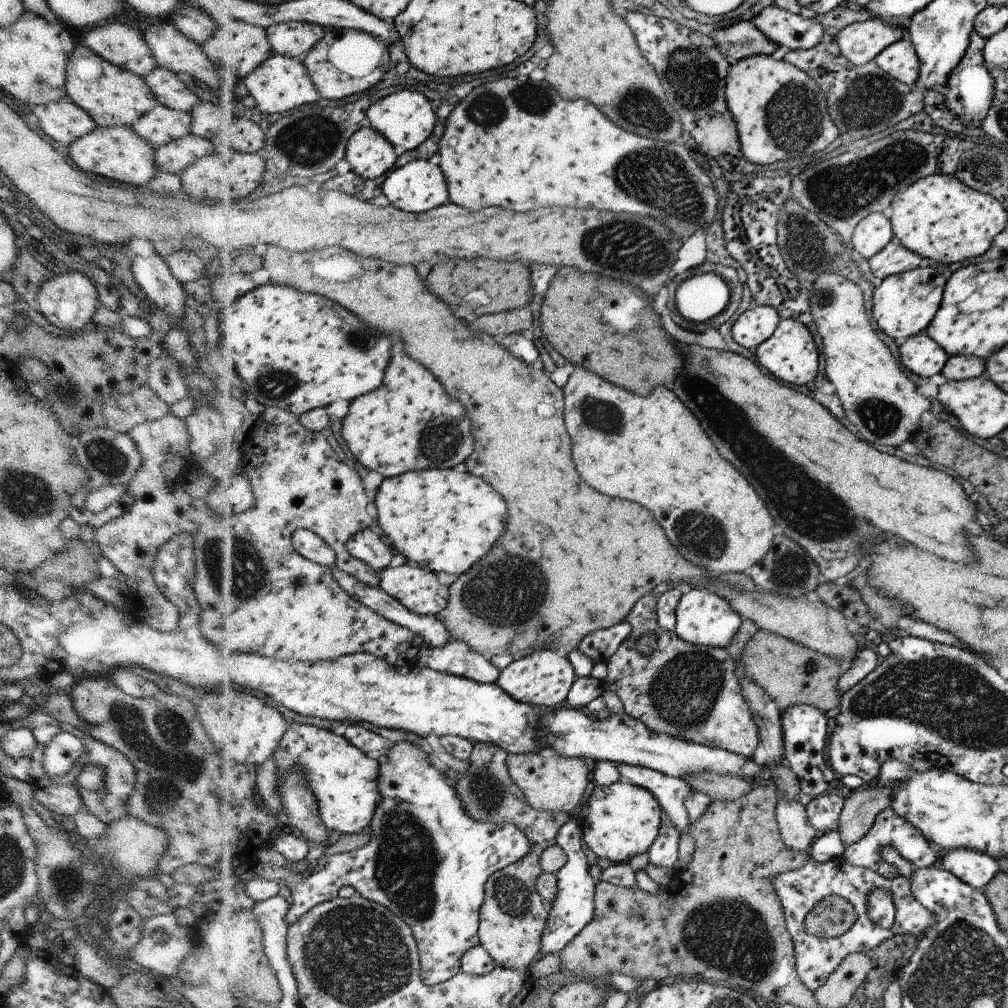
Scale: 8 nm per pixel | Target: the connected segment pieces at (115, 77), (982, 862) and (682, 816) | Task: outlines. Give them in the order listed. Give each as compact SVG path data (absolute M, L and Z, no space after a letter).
M82 42L71 52L65 66L67 98L83 108L98 127L129 127L158 105L143 77L104 60Z
M968 848L948 850L942 858L942 866L971 888L981 891L995 879L1001 870L997 860L988 853Z
M617 764L622 780L648 789L661 804L665 816L680 830L686 830L689 825L688 814L684 808L684 800L692 796L692 788L680 778L667 776L644 766L631 766L630 764Z

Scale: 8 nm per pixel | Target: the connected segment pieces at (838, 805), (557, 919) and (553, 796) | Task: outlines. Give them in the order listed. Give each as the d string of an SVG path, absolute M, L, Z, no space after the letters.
M827 793L824 796L813 798L805 806L808 822L818 835L836 831L839 824L839 817L845 803L845 794Z
M572 819L568 820L558 830L555 839L555 845L564 850L567 862L555 875L558 892L556 892L554 902L548 907L549 920L546 928L546 938L542 940L542 952L544 954L548 954L548 952L559 954L560 950L583 931L596 915L597 886L594 885L594 880L590 876L587 856L582 850L582 829L573 821Z
M507 754L507 766L510 778L522 792L527 804L538 812L564 812L574 810L590 782L588 766L582 758L554 757L542 758L542 754Z

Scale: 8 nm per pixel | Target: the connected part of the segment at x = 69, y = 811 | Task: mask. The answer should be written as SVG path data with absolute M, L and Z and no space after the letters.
M50 785L35 790L36 802L53 813L74 817L82 808L83 801L79 786Z

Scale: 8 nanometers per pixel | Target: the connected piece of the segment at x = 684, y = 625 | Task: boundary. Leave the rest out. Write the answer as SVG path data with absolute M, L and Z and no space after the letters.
M706 588L692 589L691 592L682 595L676 614L675 633L681 640L688 641L692 645L729 649L733 647L743 624L741 614L737 613L724 597Z

